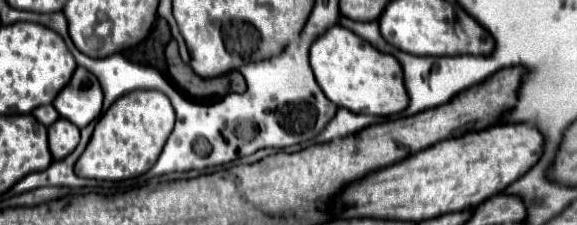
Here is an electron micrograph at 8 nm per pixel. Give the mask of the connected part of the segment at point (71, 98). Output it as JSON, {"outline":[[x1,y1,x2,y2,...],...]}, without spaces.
{"outline":[[77,67,71,81,55,97,53,107,61,117,73,121,79,129,87,127,101,115,103,107,103,91,97,77,83,67]]}

